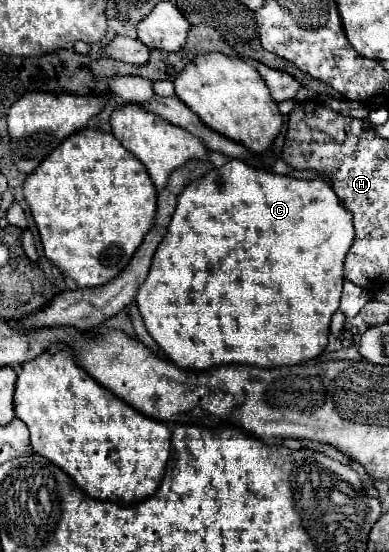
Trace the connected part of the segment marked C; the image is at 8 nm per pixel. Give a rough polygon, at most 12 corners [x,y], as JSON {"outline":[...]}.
{"outline":[[229,160],[187,184],[139,314],[185,370],[319,356],[351,214]]}

